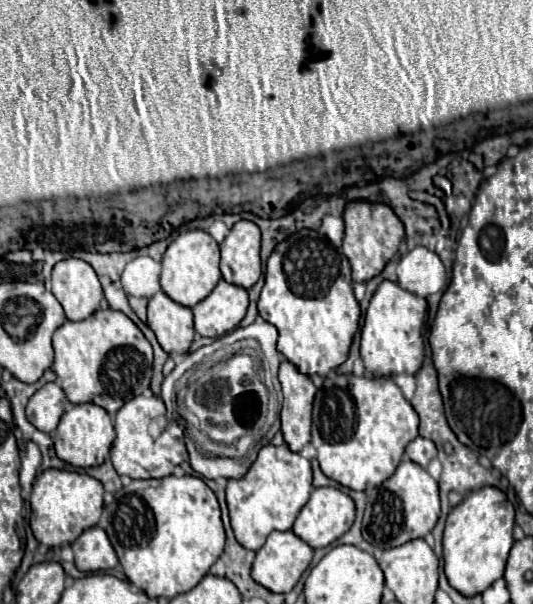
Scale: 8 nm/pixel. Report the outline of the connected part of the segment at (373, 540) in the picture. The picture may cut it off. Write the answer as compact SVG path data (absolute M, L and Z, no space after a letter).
M401 459L395 473L383 481L379 487L367 491L367 509L363 515L363 537L375 549L391 549L403 545L411 539L425 537L439 519L439 489L437 481L421 465Z

